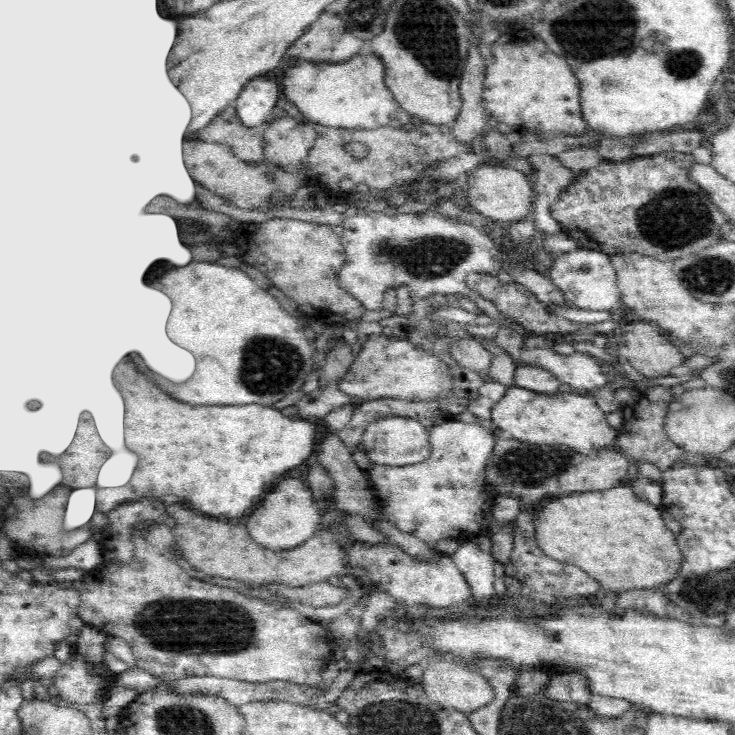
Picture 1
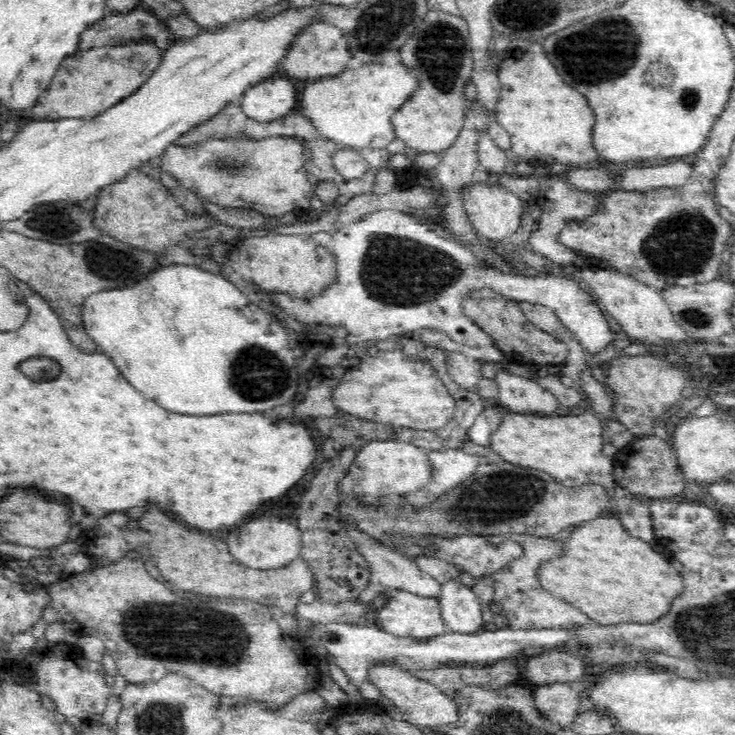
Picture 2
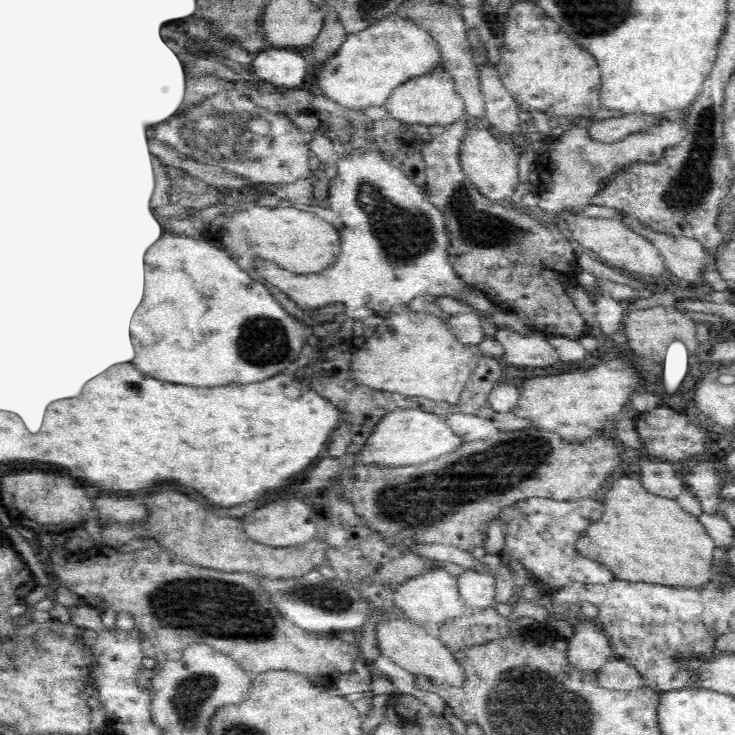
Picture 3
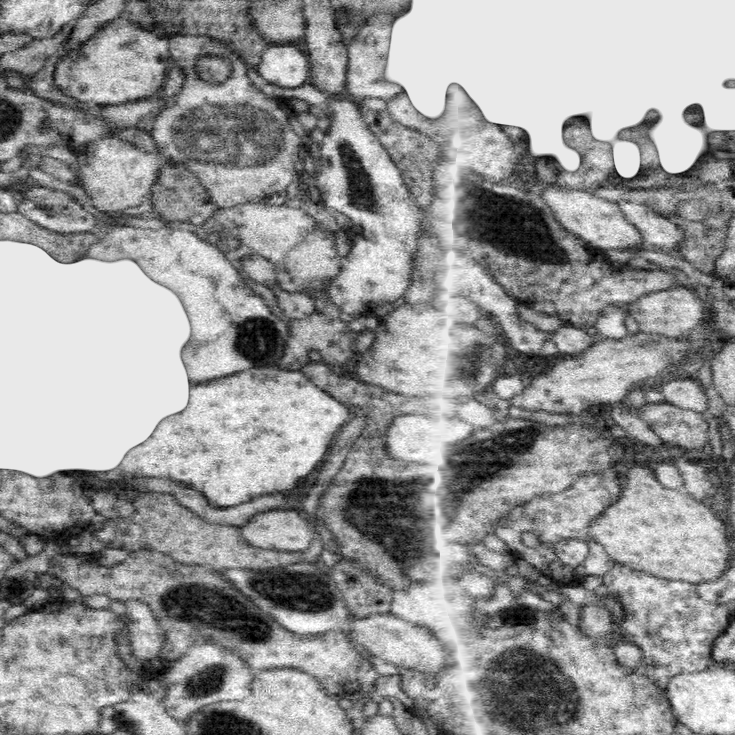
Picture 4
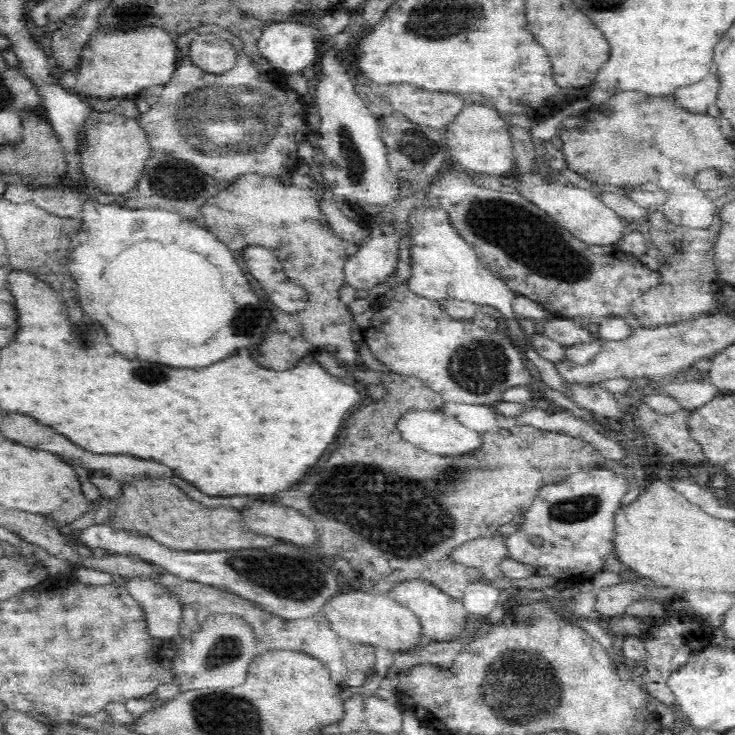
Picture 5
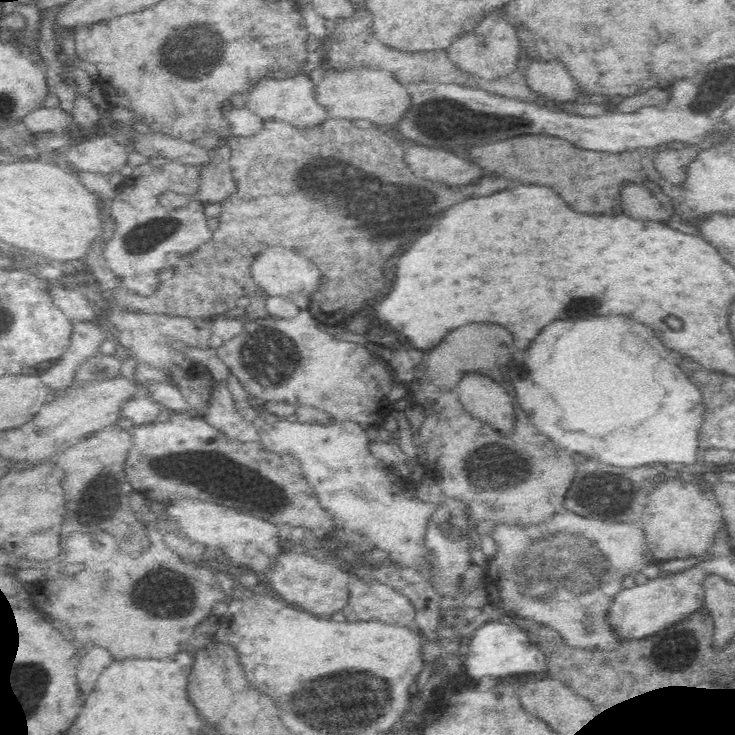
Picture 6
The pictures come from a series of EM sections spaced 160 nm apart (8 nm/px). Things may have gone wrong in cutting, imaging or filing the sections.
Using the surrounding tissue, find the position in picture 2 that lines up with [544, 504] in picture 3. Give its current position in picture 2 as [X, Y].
[528, 536]

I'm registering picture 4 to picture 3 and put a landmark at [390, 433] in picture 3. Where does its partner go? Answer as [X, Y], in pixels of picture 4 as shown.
[390, 441]

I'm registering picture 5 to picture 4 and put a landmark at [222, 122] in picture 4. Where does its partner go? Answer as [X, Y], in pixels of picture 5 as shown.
[222, 114]

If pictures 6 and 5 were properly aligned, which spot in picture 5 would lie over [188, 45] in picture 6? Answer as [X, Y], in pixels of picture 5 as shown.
[522, 682]

